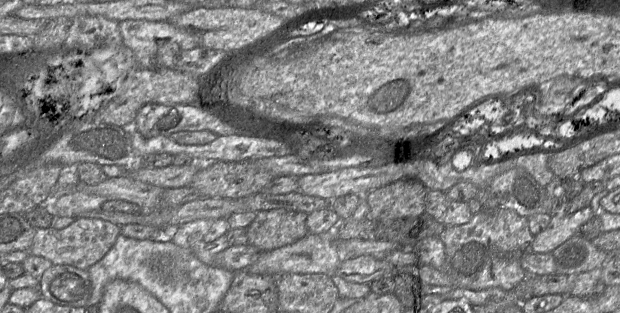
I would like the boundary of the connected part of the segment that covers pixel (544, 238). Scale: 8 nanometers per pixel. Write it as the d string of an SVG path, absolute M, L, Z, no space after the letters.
M591 206L574 213L556 209L551 216L549 226L534 236L532 251L537 253L552 252L566 240L579 233L582 225L594 216L594 211Z

